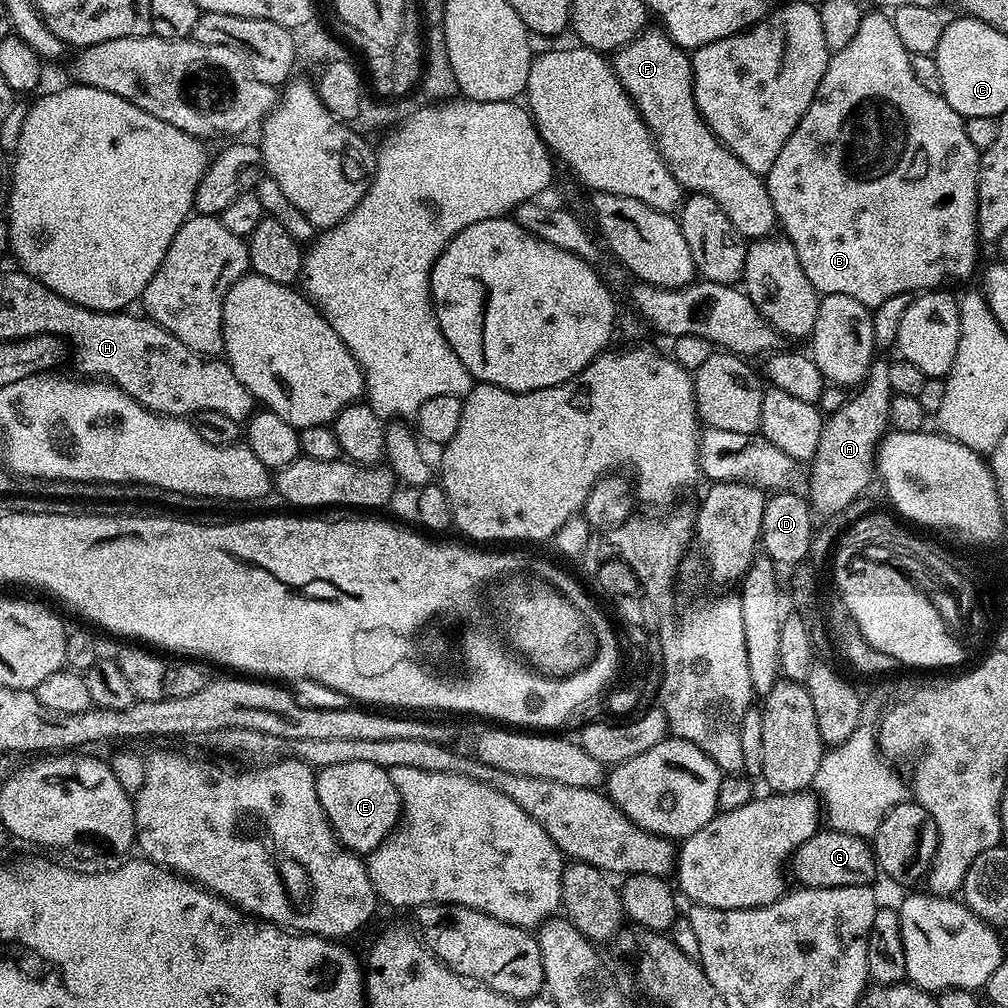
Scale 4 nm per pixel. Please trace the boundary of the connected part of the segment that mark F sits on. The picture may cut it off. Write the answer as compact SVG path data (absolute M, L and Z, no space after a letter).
M645 30L629 44L616 49L610 63L628 97L635 102L641 118L651 130L656 148L681 189L689 193L701 192L714 198L714 202L722 206L722 214L726 214L741 236L749 241L773 235L778 221L765 177L747 168L708 129L708 124L696 108L691 55L677 46L667 32Z

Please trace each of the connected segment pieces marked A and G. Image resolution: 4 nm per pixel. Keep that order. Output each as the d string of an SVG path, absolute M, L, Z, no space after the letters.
M873 359L872 369L868 371L868 376L863 384L859 385L841 404L840 409L831 413L825 419L824 429L818 442L818 450L813 454L810 461L812 473L808 476L808 492L806 499L812 506L813 513L820 518L832 518L844 508L852 508L855 500L863 497L868 489L868 484L874 479L874 469L876 468L876 453L880 446L880 441L884 439L890 428L888 415L890 414L890 402L894 393L890 386L890 363L887 359Z
M817 830L790 858L790 872L796 875L796 884L806 888L837 888L838 886L871 885L878 876L876 853L863 836L835 830Z

